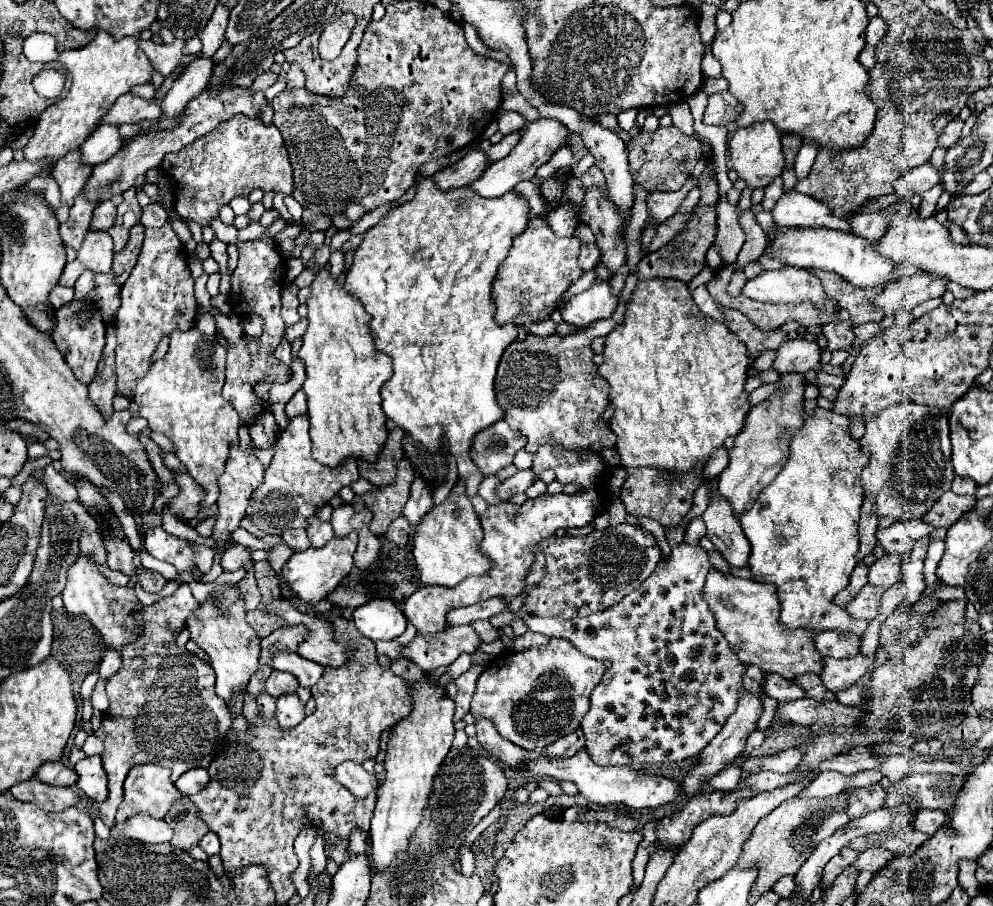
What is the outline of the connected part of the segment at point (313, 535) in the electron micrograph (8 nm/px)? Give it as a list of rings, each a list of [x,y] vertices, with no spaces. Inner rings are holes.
[[[317,522],[315,526],[311,524],[309,526],[309,542],[311,546],[323,546],[327,544],[331,538],[333,538],[333,528],[331,528],[331,522]]]

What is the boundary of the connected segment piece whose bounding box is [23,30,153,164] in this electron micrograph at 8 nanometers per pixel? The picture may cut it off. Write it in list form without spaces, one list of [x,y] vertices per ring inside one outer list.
[[[99,30],[95,40],[85,48],[59,52],[59,62],[71,74],[71,90],[63,100],[55,102],[39,116],[35,134],[23,150],[25,160],[39,162],[47,158],[53,164],[67,152],[77,150],[97,130],[101,118],[107,114],[107,108],[111,108],[111,104],[115,104],[115,100],[133,86],[151,82],[153,70],[147,56],[139,50],[137,38],[127,36],[123,40],[113,40],[113,36],[103,30]]]

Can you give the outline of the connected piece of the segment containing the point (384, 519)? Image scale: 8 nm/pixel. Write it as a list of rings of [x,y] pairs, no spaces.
[[[401,458],[397,462],[397,476],[393,484],[389,486],[375,486],[367,494],[357,494],[353,504],[361,508],[367,504],[373,510],[373,520],[371,520],[371,532],[375,536],[383,536],[383,532],[389,528],[389,524],[401,516],[401,510],[409,498],[409,488],[413,482],[413,468],[407,458]]]

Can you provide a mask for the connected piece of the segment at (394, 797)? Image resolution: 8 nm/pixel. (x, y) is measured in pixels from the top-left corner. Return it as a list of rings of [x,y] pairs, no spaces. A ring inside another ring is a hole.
[[[423,678],[415,682],[413,688],[415,700],[413,706],[417,706],[405,720],[395,724],[391,730],[389,746],[387,746],[387,758],[385,758],[385,784],[377,790],[377,804],[375,814],[371,820],[371,860],[373,860],[373,874],[383,874],[395,856],[403,850],[407,850],[411,836],[423,822],[423,812],[431,808],[431,788],[433,780],[445,760],[445,756],[451,750],[453,742],[453,700],[443,698],[445,690],[435,688],[433,680]]]

